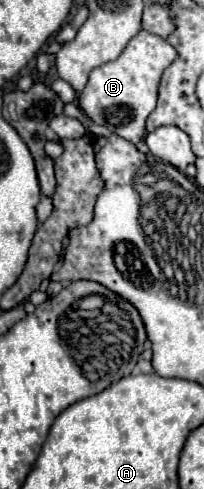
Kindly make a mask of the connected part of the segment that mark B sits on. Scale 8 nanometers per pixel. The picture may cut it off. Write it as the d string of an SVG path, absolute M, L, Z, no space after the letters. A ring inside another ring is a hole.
M141 30L131 38L117 60L107 62L89 74L89 82L77 98L79 108L95 124L101 124L109 128L109 132L139 144L139 140L145 136L145 120L157 104L159 78L175 56L175 48L165 38Z

